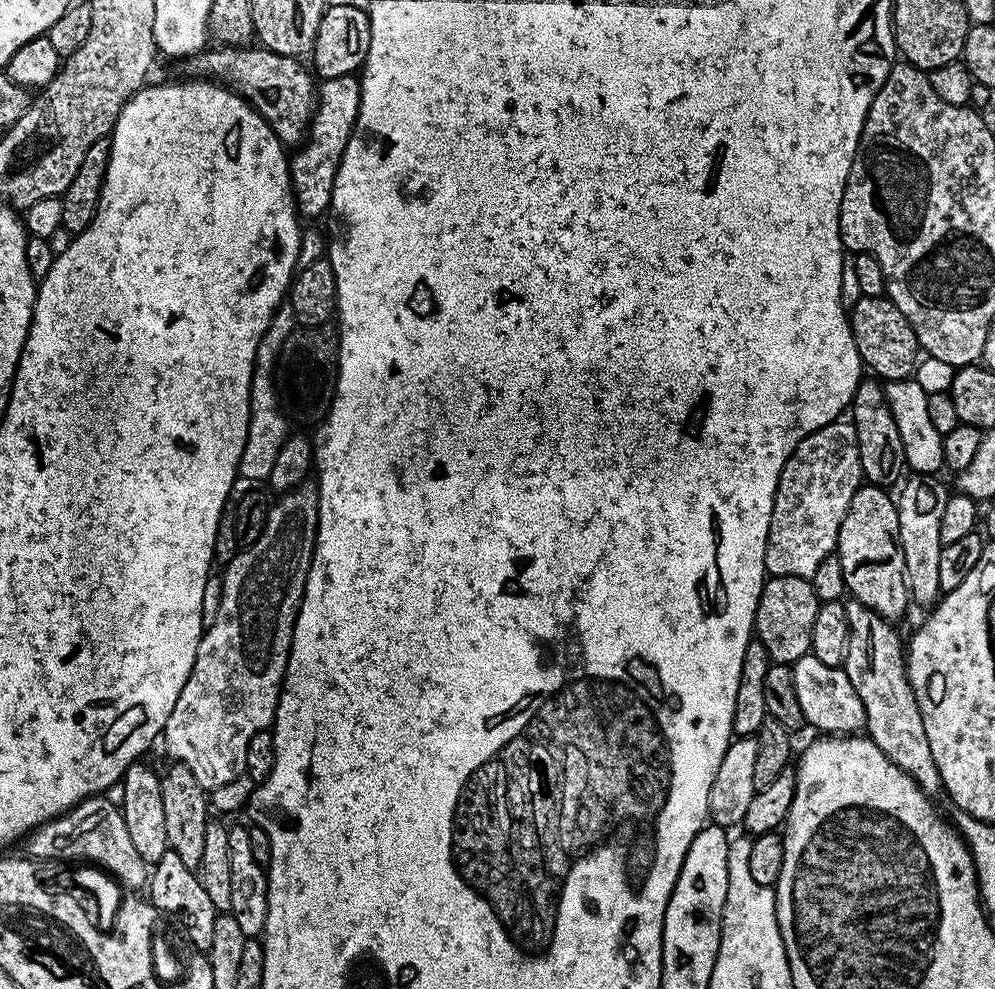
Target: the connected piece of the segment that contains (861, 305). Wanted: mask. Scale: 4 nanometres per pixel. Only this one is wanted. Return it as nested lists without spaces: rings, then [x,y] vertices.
[[[886,295],[861,296],[857,304],[851,305],[850,323],[856,355],[873,377],[887,382],[906,380],[915,373],[912,371],[916,368],[916,352],[921,351],[921,346],[910,322]]]

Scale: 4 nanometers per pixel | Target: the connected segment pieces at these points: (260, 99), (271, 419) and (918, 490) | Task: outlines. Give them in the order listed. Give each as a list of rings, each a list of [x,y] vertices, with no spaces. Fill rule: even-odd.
[[[219,46],[198,51],[179,61],[180,76],[223,84],[251,104],[252,109],[274,130],[281,144],[300,146],[305,143],[312,116],[316,113],[317,81],[312,81],[303,59],[274,54],[263,46]]]
[[[291,307],[285,309],[286,322],[282,326],[279,315],[272,316],[270,326],[266,334],[259,342],[258,354],[255,356],[255,370],[251,378],[250,388],[250,422],[247,426],[246,445],[242,450],[242,458],[239,459],[237,475],[243,480],[251,480],[252,483],[267,481],[271,467],[278,458],[285,438],[290,434],[289,421],[279,405],[279,396],[275,388],[276,356],[284,347],[284,341],[297,328],[296,315]]]
[[[913,475],[911,479],[903,481],[896,505],[900,545],[904,555],[904,573],[908,575],[908,591],[911,599],[915,603],[917,600],[920,604],[932,606],[937,603],[941,595],[938,586],[938,558],[941,550],[939,531],[942,512],[946,507],[950,492],[949,489],[944,489],[943,482],[935,475]]]

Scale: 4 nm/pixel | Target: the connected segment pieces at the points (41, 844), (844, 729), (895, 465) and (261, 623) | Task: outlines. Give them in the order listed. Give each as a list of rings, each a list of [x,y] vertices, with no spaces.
[[[104,794],[89,796],[87,800],[80,801],[71,812],[65,812],[55,820],[47,820],[27,837],[26,843],[27,855],[37,861],[72,862],[77,856],[80,859],[77,861],[91,862],[111,874],[125,889],[143,889],[150,879],[150,865],[142,860],[133,845],[121,809]]]
[[[809,654],[796,660],[792,673],[805,725],[813,724],[820,734],[856,734],[865,727],[862,698],[854,694],[854,686],[850,686],[843,667],[826,666]]]
[[[861,379],[856,386],[850,405],[850,422],[858,438],[860,451],[860,471],[863,479],[869,484],[885,490],[891,489],[891,484],[899,485],[906,472],[901,435],[898,434],[897,423],[887,405],[884,384],[879,379]]]
[[[298,484],[277,500],[280,501],[277,504],[275,501],[268,509],[262,534],[253,544],[237,551],[236,557],[223,569],[224,592],[217,620],[205,627],[194,670],[190,670],[190,678],[186,678],[186,686],[182,686],[182,694],[178,694],[178,702],[174,702],[174,710],[170,710],[170,718],[162,733],[162,744],[164,740],[171,759],[190,766],[194,778],[198,778],[206,790],[226,786],[234,778],[244,775],[246,746],[250,746],[250,738],[271,729],[276,718],[276,704],[280,701],[280,685],[288,665],[296,615],[312,565],[312,549],[316,546],[316,484]]]

